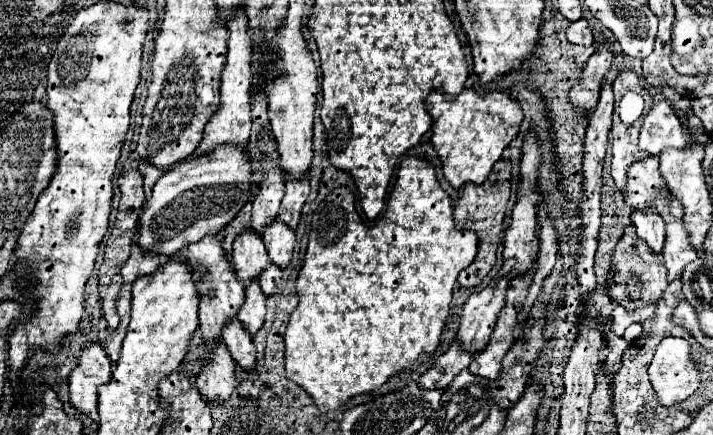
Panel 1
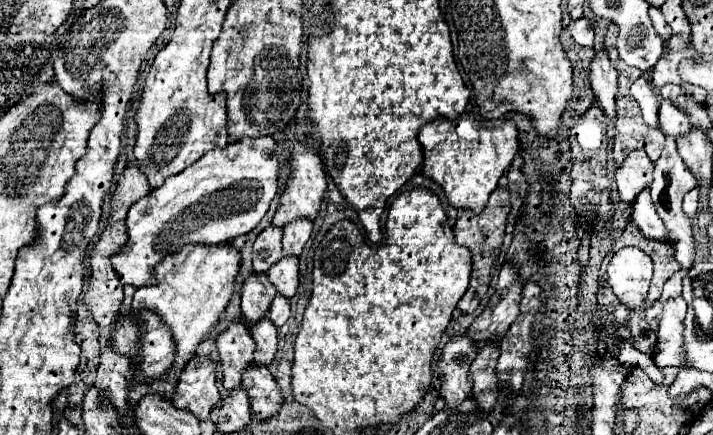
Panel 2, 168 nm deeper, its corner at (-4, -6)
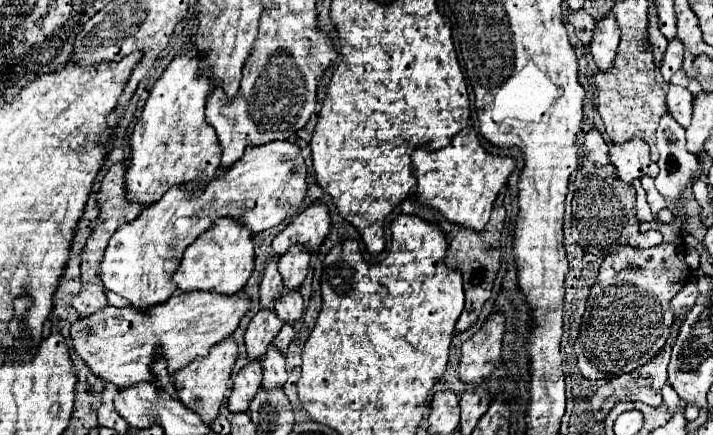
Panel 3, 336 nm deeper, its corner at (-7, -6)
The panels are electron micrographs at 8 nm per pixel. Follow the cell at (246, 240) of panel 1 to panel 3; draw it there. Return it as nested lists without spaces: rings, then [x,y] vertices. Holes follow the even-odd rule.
[[[259,309],[259,313],[251,319],[247,331],[245,331],[245,345],[247,345],[247,357],[259,359],[279,333],[283,321],[275,315],[275,309]]]

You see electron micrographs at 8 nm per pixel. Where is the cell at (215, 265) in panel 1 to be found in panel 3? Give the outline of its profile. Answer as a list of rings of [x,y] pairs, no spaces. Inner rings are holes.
[[[249,359],[247,365],[235,375],[233,389],[227,401],[231,413],[249,411],[249,403],[255,397],[255,391],[261,387],[261,361]]]

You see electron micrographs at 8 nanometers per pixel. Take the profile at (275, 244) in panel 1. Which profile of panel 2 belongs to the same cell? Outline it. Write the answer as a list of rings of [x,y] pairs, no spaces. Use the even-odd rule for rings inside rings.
[[[284,257],[272,269],[268,271],[270,283],[276,287],[276,293],[292,299],[298,289],[298,259],[296,257]]]

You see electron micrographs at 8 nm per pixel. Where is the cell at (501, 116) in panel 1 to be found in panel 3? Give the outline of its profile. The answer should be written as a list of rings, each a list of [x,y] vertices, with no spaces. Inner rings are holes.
[[[447,145],[439,151],[415,149],[411,153],[413,171],[417,175],[417,197],[421,203],[439,209],[451,223],[483,229],[489,221],[493,201],[499,189],[507,183],[515,169],[513,157],[501,157],[487,153],[483,147],[473,145]]]

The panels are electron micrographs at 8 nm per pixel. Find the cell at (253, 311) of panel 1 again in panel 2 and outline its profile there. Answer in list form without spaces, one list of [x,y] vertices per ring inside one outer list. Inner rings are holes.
[[[264,317],[252,331],[252,339],[256,341],[256,355],[254,363],[256,365],[270,365],[276,357],[276,347],[278,347],[278,329],[270,323],[268,317]]]

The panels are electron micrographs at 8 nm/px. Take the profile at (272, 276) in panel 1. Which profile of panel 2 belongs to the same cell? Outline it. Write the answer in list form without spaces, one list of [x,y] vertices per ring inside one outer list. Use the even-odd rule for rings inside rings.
[[[276,295],[276,299],[272,301],[272,307],[270,307],[270,313],[268,313],[268,319],[276,325],[276,329],[280,329],[290,317],[290,305],[288,305],[288,299]]]

